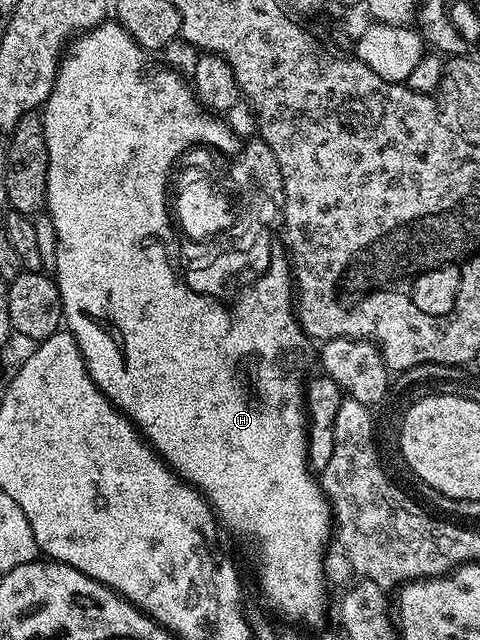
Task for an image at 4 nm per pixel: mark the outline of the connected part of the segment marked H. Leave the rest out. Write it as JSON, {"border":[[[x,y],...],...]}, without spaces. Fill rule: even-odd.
{"border":[[[102,22],[95,28],[82,31],[80,35],[66,47],[61,57],[61,64],[57,67],[55,86],[43,105],[41,121],[43,122],[43,130],[45,131],[45,137],[47,138],[47,158],[49,159],[44,207],[47,209],[48,216],[54,224],[55,234],[57,235],[57,256],[54,258],[52,267],[55,269],[57,289],[61,295],[61,315],[63,317],[63,324],[68,332],[76,338],[79,350],[85,359],[85,370],[95,382],[97,389],[99,389],[99,391],[101,391],[102,394],[133,423],[134,428],[136,428],[137,431],[144,436],[146,442],[157,451],[157,455],[160,456],[186,484],[192,484],[194,488],[198,488],[201,491],[205,499],[208,500],[209,506],[213,509],[218,521],[220,521],[224,527],[226,524],[235,535],[247,536],[257,543],[257,580],[261,583],[261,592],[265,595],[266,602],[269,603],[275,611],[282,612],[285,616],[293,616],[299,620],[306,620],[309,624],[317,624],[321,620],[321,615],[325,612],[325,543],[327,543],[328,540],[330,543],[331,533],[334,531],[335,525],[333,522],[333,509],[329,507],[329,499],[325,497],[325,491],[321,489],[318,477],[315,475],[313,469],[309,467],[309,454],[311,449],[309,447],[309,430],[307,427],[307,413],[305,410],[305,384],[303,383],[303,379],[301,380],[301,367],[305,364],[305,351],[308,350],[309,344],[311,345],[311,340],[310,337],[305,335],[304,330],[301,328],[301,324],[297,321],[297,314],[295,311],[295,285],[293,283],[291,265],[284,255],[274,255],[269,268],[262,271],[260,275],[256,277],[255,280],[258,280],[238,298],[237,305],[235,305],[233,309],[224,308],[224,306],[221,305],[222,301],[220,299],[212,296],[200,296],[197,293],[193,293],[185,284],[184,279],[179,278],[179,272],[176,272],[176,270],[173,269],[173,264],[169,261],[169,248],[165,245],[173,236],[172,230],[169,229],[171,208],[168,203],[165,205],[165,179],[167,179],[167,181],[170,179],[171,173],[174,171],[179,157],[182,154],[187,153],[190,149],[195,149],[198,146],[204,146],[210,150],[225,148],[228,144],[235,143],[237,136],[223,121],[221,121],[224,119],[222,119],[220,115],[207,112],[201,107],[201,103],[197,101],[197,94],[193,91],[190,81],[186,79],[186,77],[184,80],[179,73],[172,72],[169,68],[160,68],[155,61],[149,59],[153,59],[151,58],[150,53],[146,51],[146,49],[139,47],[135,42],[135,38],[131,38],[131,34],[127,34],[127,30],[122,24],[116,22]]]}

